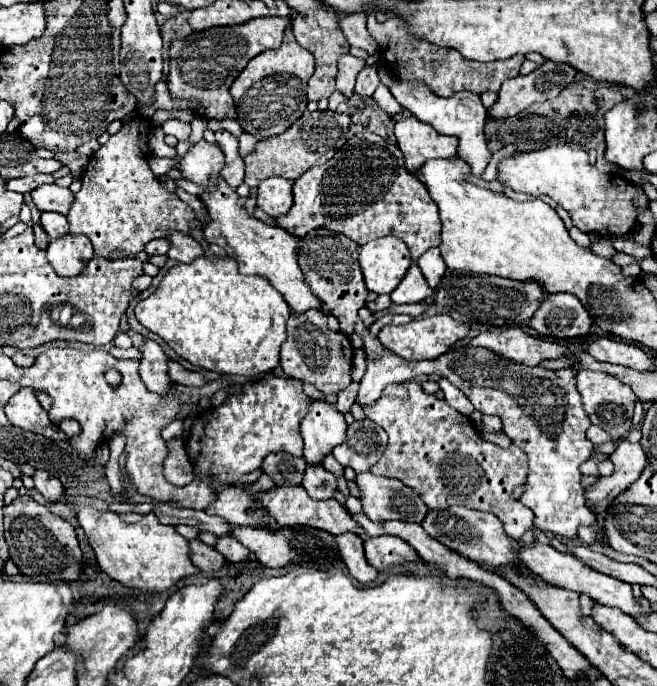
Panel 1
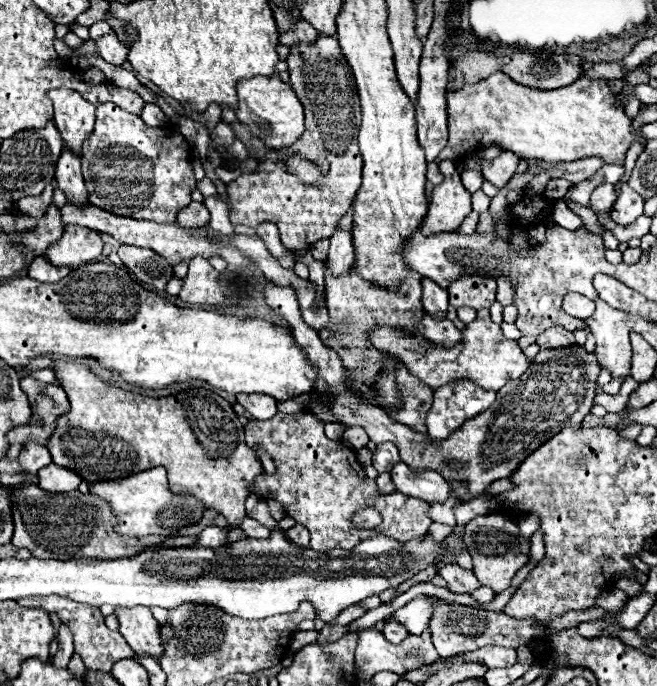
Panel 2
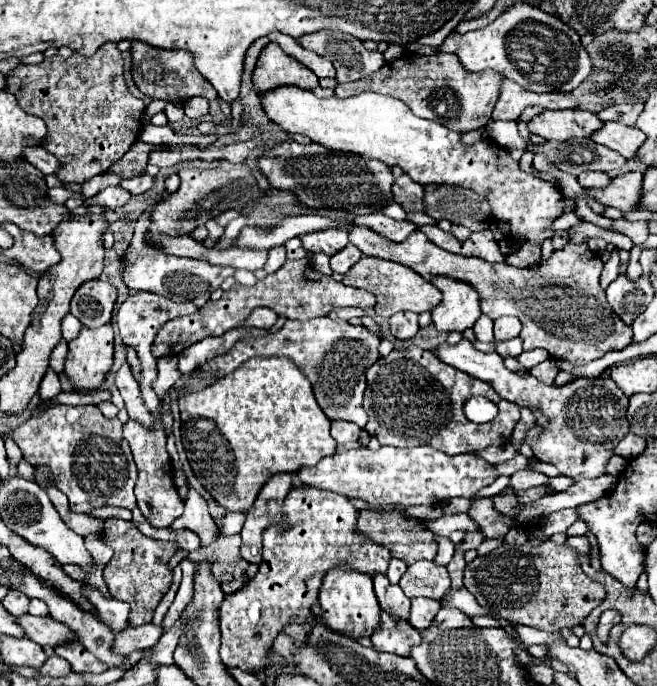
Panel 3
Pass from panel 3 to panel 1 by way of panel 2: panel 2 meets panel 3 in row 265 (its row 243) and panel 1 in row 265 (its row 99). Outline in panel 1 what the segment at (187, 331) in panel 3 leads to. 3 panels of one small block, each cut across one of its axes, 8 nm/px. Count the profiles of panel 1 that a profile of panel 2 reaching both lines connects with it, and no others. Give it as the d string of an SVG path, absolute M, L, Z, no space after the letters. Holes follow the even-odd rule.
M316 228L304 238L298 238L298 246L298 266L302 268L306 286L322 300L322 304L326 304L334 316L338 316L340 332L350 336L358 318L358 310L366 304L368 296L362 270L358 266L358 244L344 234L332 232L328 228Z

